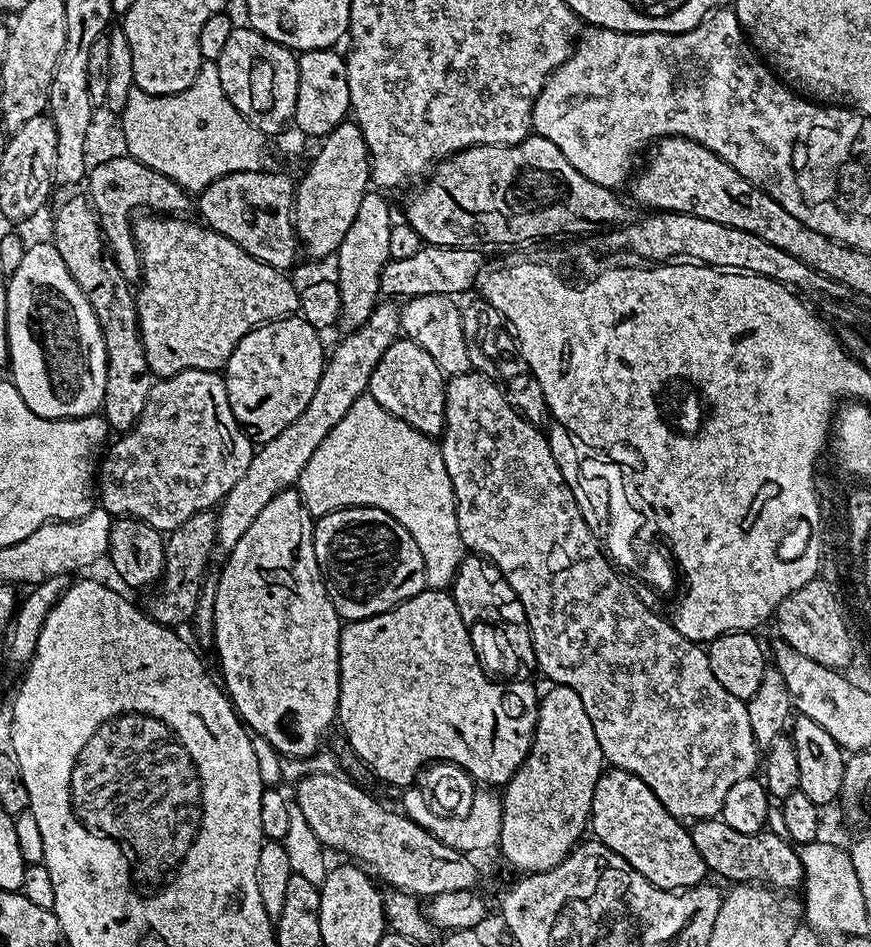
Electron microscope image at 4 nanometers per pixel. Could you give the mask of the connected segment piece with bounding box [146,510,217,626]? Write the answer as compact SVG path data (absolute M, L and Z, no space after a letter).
M215 511L194 514L186 518L182 526L167 533L164 545L164 574L158 581L160 592L153 591L152 601L146 604L146 611L153 620L165 626L180 626L176 624L184 624L187 620L189 623L195 617L200 601L200 589L204 587L204 581L209 575L208 559L211 558L212 552L216 551Z

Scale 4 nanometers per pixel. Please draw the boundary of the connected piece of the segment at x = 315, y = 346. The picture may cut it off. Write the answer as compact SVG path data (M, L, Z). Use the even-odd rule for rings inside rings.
M293 314L261 324L238 342L222 375L234 418L249 440L261 445L270 442L270 438L278 438L278 434L306 410L326 363L326 348L324 352L320 336L310 322Z

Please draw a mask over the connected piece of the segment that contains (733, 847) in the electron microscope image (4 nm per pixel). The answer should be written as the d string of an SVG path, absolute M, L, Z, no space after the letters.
M722 818L697 820L691 825L692 841L702 854L709 873L714 877L732 880L736 884L752 884L771 886L773 889L799 889L805 882L803 864L799 860L797 849L783 835L775 836L771 830L741 834L734 826L726 826Z

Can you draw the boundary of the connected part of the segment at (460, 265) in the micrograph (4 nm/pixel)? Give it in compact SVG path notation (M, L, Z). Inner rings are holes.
M430 244L422 246L418 254L414 254L412 258L389 259L388 265L380 275L381 293L388 298L411 298L426 294L459 297L459 292L477 287L486 268L482 253L480 248L443 248L437 244Z

